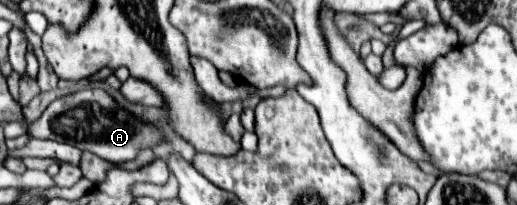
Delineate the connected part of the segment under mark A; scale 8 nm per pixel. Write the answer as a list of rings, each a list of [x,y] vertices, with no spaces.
[[[88,88],[54,100],[44,114],[28,126],[28,134],[34,138],[48,138],[72,144],[80,150],[88,150],[112,164],[122,164],[134,160],[134,156],[144,148],[154,148],[164,142],[166,136],[160,126],[144,122],[126,108],[122,108],[106,90]]]

